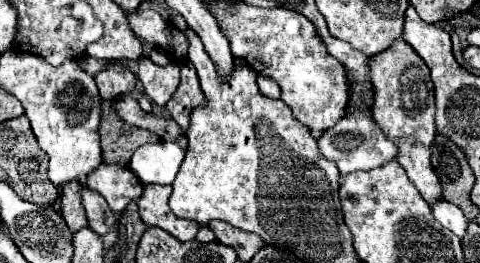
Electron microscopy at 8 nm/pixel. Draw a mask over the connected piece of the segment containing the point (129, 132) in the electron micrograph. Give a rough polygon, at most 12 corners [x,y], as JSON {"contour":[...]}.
{"contour":[[102,101],[100,143],[104,163],[126,165],[152,131],[126,125]]}

